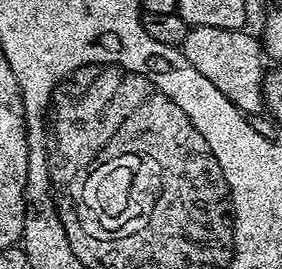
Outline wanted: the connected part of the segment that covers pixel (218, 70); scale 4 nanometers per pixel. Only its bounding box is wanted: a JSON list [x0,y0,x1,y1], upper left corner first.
[182,27,266,115]

